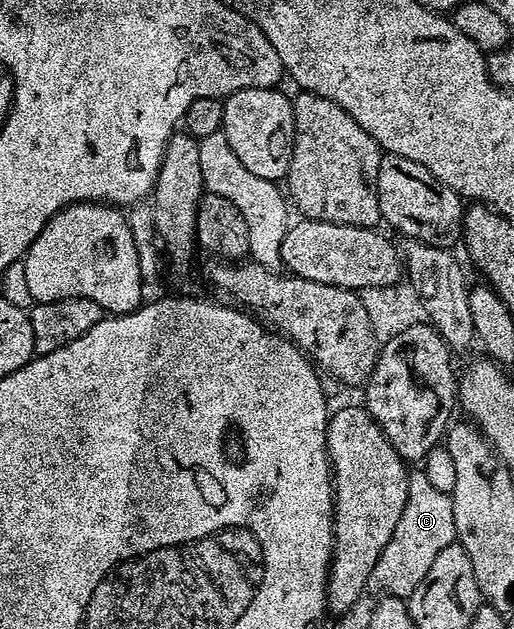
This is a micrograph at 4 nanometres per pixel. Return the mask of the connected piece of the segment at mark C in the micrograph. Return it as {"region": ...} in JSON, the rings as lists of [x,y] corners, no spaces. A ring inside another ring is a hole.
{"region":[[[421,470],[412,471],[408,475],[405,509],[402,511],[400,521],[397,522],[393,538],[389,540],[373,568],[368,589],[396,599],[407,599],[429,572],[429,567],[432,566],[437,554],[455,541],[450,495],[434,489]]]}

